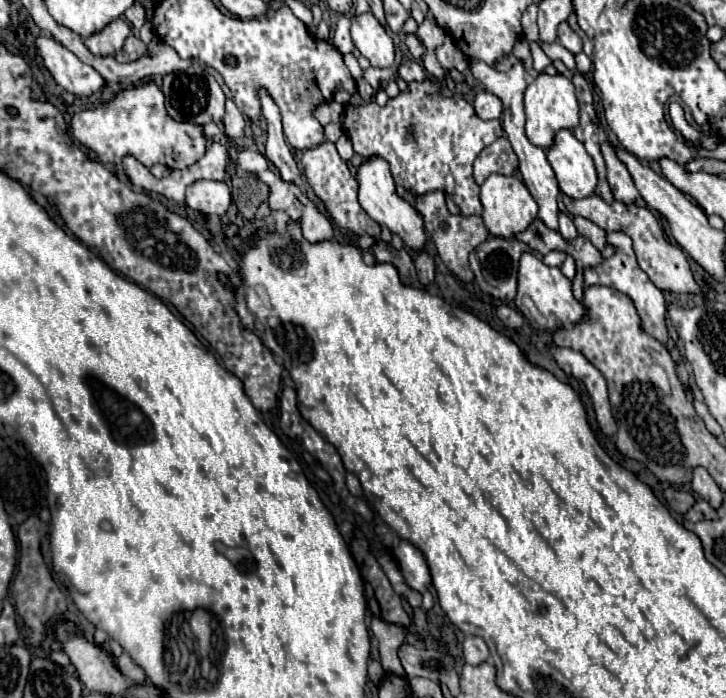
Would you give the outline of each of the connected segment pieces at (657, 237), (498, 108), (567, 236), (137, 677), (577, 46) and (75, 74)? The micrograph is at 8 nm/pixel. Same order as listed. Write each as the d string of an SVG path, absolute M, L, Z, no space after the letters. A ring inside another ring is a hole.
M592 194L584 200L572 200L568 196L562 196L564 208L570 216L582 216L592 220L596 226L600 226L606 232L624 232L632 238L632 246L638 258L638 266L648 274L648 278L660 288L662 292L678 292L678 294L698 294L706 296L704 290L696 284L692 270L686 262L686 254L678 250L678 246L672 246L666 238L662 238L662 226L656 222L654 214L646 206L638 204L620 204L620 202L604 202L598 194Z
M480 90L476 94L474 100L474 110L476 114L480 114L482 120L492 120L492 118L500 118L502 116L502 102L498 96L494 96L492 92Z
M560 214L560 234L562 234L562 238L564 240L574 240L576 236L578 236L578 232L576 232L576 228L574 228L574 224L572 224L572 220L570 220L570 216L568 214Z
M122 654L118 656L116 660L116 666L120 668L120 672L128 678L132 678L134 682L144 682L144 672L140 670L140 666L136 666L136 662L128 656L128 654Z
M562 22L560 28L558 28L558 42L560 42L568 52L572 52L572 54L582 52L582 40L580 40L580 36L578 36L566 22Z
M40 36L36 40L36 46L54 80L74 96L88 98L106 84L104 78L92 66L80 62L76 54L72 54L54 38Z

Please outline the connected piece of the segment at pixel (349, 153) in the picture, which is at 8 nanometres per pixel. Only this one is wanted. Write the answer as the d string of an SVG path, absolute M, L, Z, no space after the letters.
M346 134L340 136L340 140L336 142L336 148L338 148L338 154L348 162L352 156L354 156L354 150L352 150L352 142L348 140Z

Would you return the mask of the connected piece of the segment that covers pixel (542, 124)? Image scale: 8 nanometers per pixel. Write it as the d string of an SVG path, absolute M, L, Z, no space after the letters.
M540 74L534 82L530 82L524 94L524 106L526 106L526 136L534 146L542 150L548 150L554 144L554 136L558 130L562 128L572 130L578 126L578 120L580 120L574 86L562 74L558 76Z

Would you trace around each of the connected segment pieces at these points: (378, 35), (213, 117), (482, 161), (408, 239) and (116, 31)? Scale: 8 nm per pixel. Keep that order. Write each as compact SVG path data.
M372 12L352 18L352 40L364 58L376 68L394 66L396 48L388 30L374 18Z
M194 66L184 72L166 74L162 78L162 92L166 98L166 112L176 122L192 122L204 126L208 122L220 124L224 118L224 92L210 70Z
M506 136L486 146L474 160L474 180L478 184L482 184L494 172L512 176L516 170L518 170L518 156L514 154Z
M372 158L366 160L360 168L358 168L358 182L360 182L360 190L358 190L358 200L362 210L376 220L380 226L386 226L392 234L398 234L406 248L414 250L416 254L420 250L426 248L426 230L424 230L424 220L420 216L420 212L416 208L412 208L404 198L400 198L396 194L396 186L390 174L390 166L382 160L382 158Z
M116 20L112 24L108 24L100 34L94 34L92 38L86 38L84 44L88 46L88 50L94 56L116 56L122 46L124 40L132 34L130 26L124 20Z

